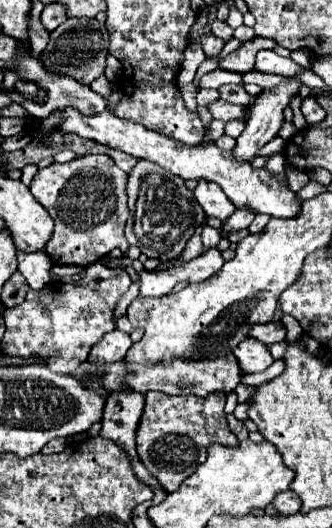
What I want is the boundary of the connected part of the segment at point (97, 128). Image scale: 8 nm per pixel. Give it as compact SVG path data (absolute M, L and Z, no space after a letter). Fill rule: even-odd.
M71 107L63 109L63 123L59 125L59 131L75 133L85 139L93 139L111 149L121 149L137 159L153 161L183 179L209 179L209 181L217 183L237 207L249 207L255 213L267 213L267 215L279 217L279 219L287 219L287 217L295 215L295 211L299 211L301 201L295 199L295 193L291 193L287 183L279 183L279 179L271 179L271 175L267 175L267 171L263 171L263 169L253 169L251 163L235 163L231 159L231 151L221 151L215 143L211 143L207 147L183 145L183 143L165 139L165 135L149 131L139 123L119 119L111 111L103 111L99 115L87 117Z

